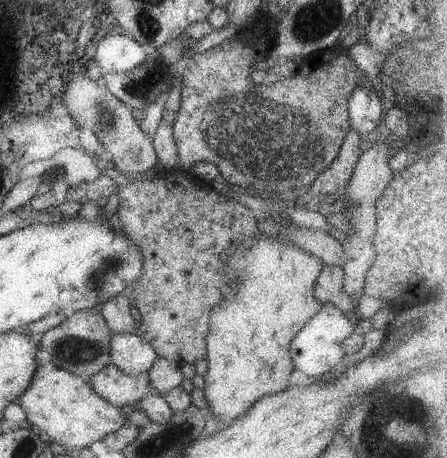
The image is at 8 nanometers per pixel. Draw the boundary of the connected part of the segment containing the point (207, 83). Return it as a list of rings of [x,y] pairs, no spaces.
[[[264,19],[264,22],[255,23],[251,24],[248,29],[243,29],[239,31],[238,34],[235,34],[231,36],[231,38],[227,38],[227,40],[224,40],[221,42],[221,44],[217,44],[217,46],[213,46],[213,48],[209,48],[209,50],[205,50],[205,52],[201,52],[201,54],[191,54],[189,58],[186,59],[186,63],[183,64],[179,68],[178,76],[179,79],[181,80],[181,87],[182,90],[180,91],[180,106],[177,112],[177,118],[175,118],[175,121],[173,122],[172,126],[172,138],[173,141],[175,142],[175,146],[177,150],[177,170],[180,172],[188,172],[193,168],[196,162],[199,161],[204,161],[213,164],[215,167],[217,167],[217,170],[219,171],[219,175],[223,178],[224,181],[226,181],[230,185],[235,185],[238,187],[240,190],[246,190],[250,191],[251,184],[254,181],[255,184],[263,184],[263,188],[271,188],[271,192],[287,192],[287,188],[297,188],[297,186],[307,186],[310,183],[313,183],[313,180],[315,179],[315,176],[318,176],[331,162],[333,161],[333,158],[337,156],[337,152],[339,151],[339,148],[341,147],[342,141],[345,139],[345,136],[347,135],[347,132],[349,132],[349,120],[348,120],[348,114],[347,114],[347,108],[348,108],[348,100],[349,96],[351,95],[351,92],[357,88],[358,85],[360,84],[365,84],[363,74],[361,74],[360,70],[355,66],[355,62],[349,57],[349,54],[346,54],[343,49],[339,49],[338,51],[335,48],[328,49],[325,51],[321,52],[313,52],[311,54],[311,74],[307,74],[307,76],[303,76],[303,74],[294,74],[295,76],[295,82],[287,82],[287,86],[275,86],[273,84],[273,90],[271,90],[271,86],[266,86],[266,85],[255,85],[251,80],[249,80],[249,74],[251,74],[253,68],[258,64],[257,60],[257,50],[253,48],[253,42],[255,42],[255,38],[257,37],[256,30],[259,29],[259,26],[263,23],[266,23],[268,21],[267,19]]]

